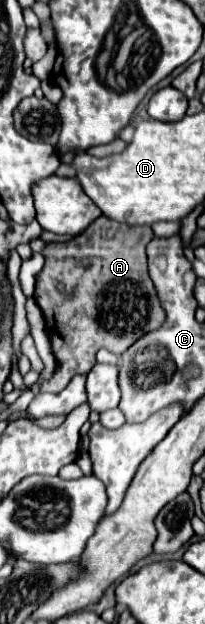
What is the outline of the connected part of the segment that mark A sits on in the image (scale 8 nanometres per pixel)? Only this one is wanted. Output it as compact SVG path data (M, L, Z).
M99 216L83 234L67 242L47 242L43 248L45 266L37 276L35 302L43 310L45 330L51 338L51 350L57 360L55 376L41 386L43 392L61 392L73 376L87 374L95 364L95 352L105 348L121 356L139 338L163 326L165 312L157 290L147 274L145 246L153 238L151 226L119 224L107 216Z

